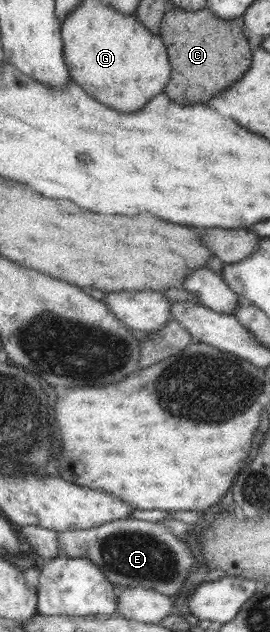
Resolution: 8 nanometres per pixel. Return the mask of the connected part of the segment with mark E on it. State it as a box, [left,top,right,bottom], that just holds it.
[56,519,195,597]

